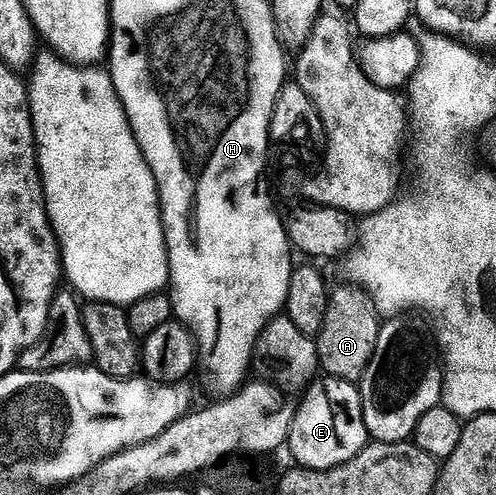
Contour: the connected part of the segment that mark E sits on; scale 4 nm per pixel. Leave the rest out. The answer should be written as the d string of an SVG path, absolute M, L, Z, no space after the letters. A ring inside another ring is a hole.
M318 377L313 379L315 382L298 402L298 411L290 429L288 451L298 461L295 463L299 467L331 470L356 457L368 444L368 435L359 387L348 379Z

